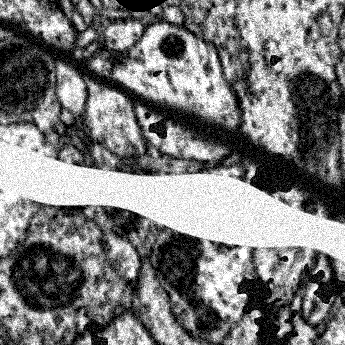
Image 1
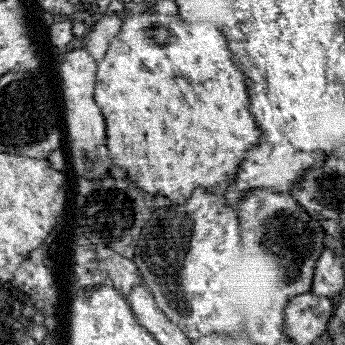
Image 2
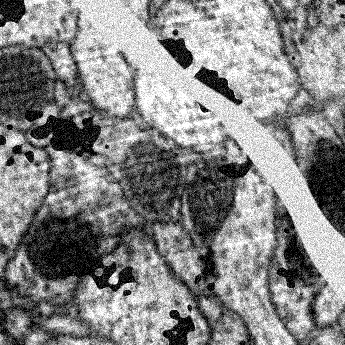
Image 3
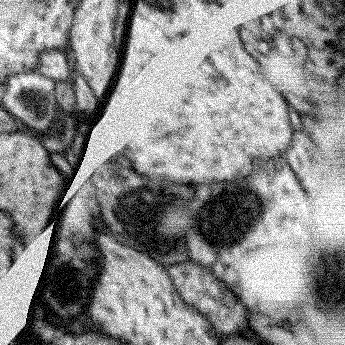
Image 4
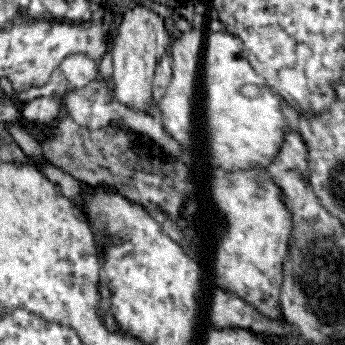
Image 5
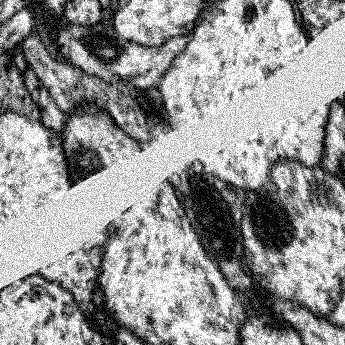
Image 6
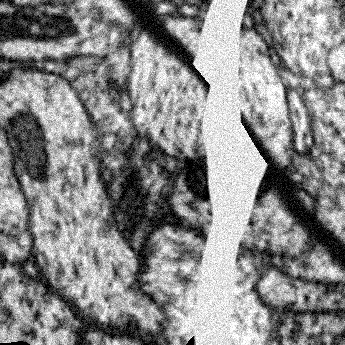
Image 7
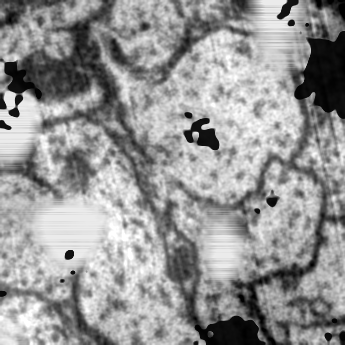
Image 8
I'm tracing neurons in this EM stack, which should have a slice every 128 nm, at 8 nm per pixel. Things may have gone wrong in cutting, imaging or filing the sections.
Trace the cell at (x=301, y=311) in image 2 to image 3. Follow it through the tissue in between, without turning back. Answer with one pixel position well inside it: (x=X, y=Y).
(x=328, y=307)

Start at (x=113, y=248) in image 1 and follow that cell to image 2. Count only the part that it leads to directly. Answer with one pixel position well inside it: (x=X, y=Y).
(x=125, y=276)

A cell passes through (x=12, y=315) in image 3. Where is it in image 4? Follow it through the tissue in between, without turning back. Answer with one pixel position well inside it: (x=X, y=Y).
(x=0, y=196)

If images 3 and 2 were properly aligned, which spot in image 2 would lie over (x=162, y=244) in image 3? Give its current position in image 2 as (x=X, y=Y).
(x=121, y=279)

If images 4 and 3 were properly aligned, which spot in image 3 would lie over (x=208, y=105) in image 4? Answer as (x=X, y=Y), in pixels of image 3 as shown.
(x=208, y=62)

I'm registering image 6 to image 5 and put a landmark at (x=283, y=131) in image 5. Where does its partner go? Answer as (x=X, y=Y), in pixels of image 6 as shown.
(x=325, y=125)

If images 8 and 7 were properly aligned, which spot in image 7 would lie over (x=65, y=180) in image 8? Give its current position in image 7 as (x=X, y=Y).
(x=17, y=125)

